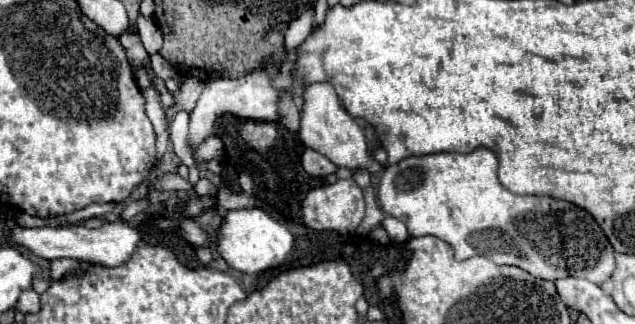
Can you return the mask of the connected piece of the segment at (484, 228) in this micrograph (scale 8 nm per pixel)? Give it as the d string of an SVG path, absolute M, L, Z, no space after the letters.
M478 148L470 154L440 152L428 156L408 156L398 164L386 166L378 184L378 202L386 216L394 216L406 224L410 236L436 236L448 242L456 254L456 260L470 256L488 256L496 264L512 264L530 272L538 280L558 280L566 276L586 278L596 286L612 276L614 250L594 218L564 200L552 200L546 196L516 196L500 186L496 176L498 160L494 152Z

